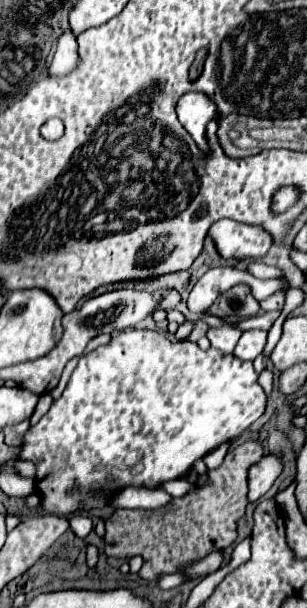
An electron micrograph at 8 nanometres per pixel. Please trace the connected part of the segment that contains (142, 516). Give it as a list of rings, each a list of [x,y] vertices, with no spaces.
[[[259,441],[243,443],[229,449],[223,463],[207,473],[207,485],[195,487],[183,497],[173,497],[171,503],[159,509],[115,509],[105,521],[105,553],[121,559],[141,555],[145,559],[143,579],[155,583],[159,573],[177,573],[181,565],[229,547],[237,539],[237,521],[249,505],[247,471],[261,457]]]

